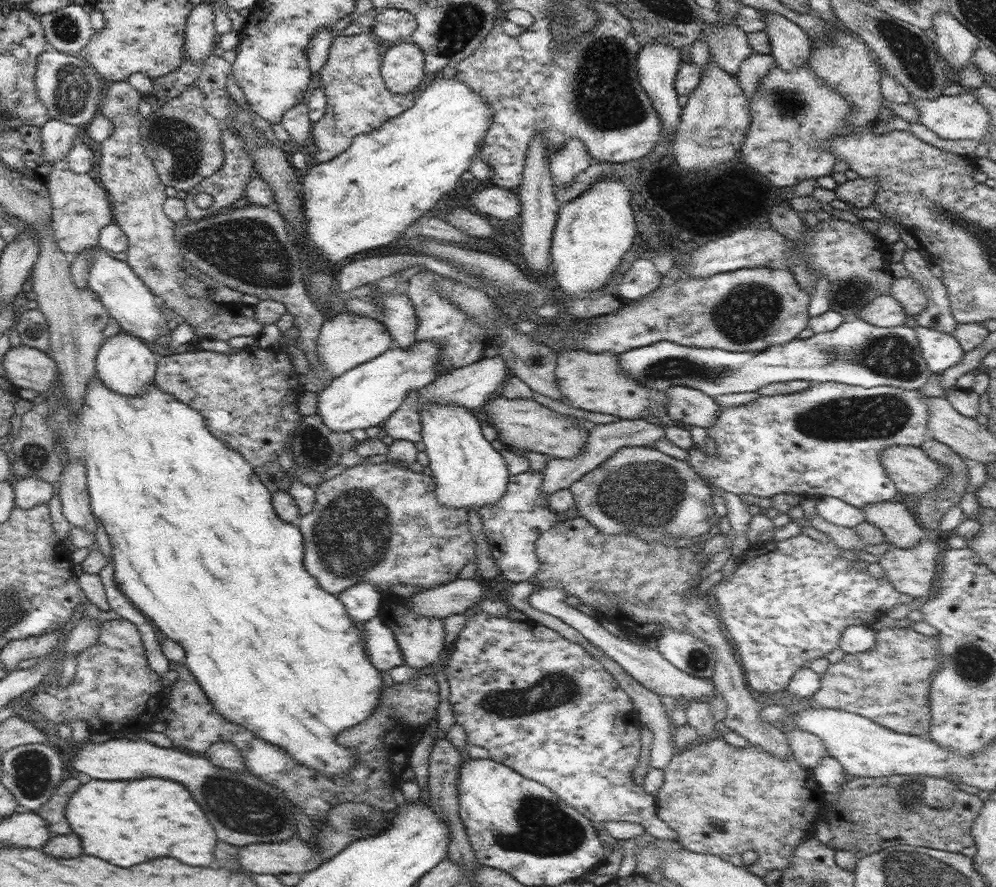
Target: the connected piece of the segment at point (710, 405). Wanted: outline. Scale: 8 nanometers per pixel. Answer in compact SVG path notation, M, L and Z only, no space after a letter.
M676 386L668 388L666 395L669 417L681 425L690 424L694 428L707 429L718 418L721 406L701 390Z

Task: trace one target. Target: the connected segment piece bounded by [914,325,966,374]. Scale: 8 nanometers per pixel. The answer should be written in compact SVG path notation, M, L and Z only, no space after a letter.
M920 325L914 329L930 372L941 374L964 358L966 352L953 334L944 334Z

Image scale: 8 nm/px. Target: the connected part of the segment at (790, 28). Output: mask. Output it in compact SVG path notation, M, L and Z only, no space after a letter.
M762 10L766 19L766 33L771 44L771 55L784 72L796 72L802 64L808 63L812 43L805 31L792 20L770 10Z

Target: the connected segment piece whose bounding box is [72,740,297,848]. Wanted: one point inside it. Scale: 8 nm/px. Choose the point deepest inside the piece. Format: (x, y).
(246, 810)

